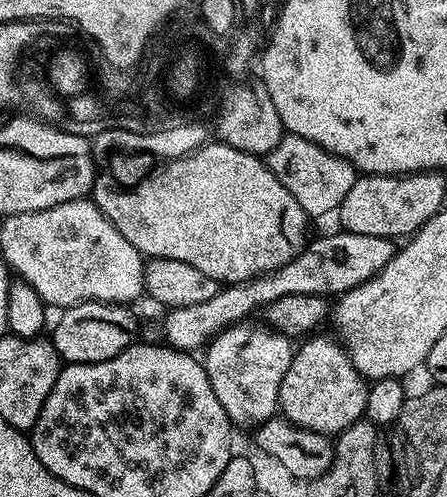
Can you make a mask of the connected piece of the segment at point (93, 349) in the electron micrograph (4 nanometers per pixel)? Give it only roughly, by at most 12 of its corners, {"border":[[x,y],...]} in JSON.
{"border":[[125,305],[61,310],[52,344],[63,362],[107,361],[135,344]]}

